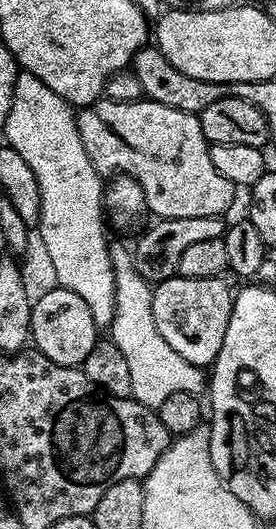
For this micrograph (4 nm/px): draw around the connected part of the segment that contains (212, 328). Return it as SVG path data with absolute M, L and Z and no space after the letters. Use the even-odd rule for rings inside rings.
M171 275L153 288L154 321L162 338L174 347L174 351L188 363L207 368L215 361L226 335L226 323L230 323L233 290L228 290L224 277L190 279Z

